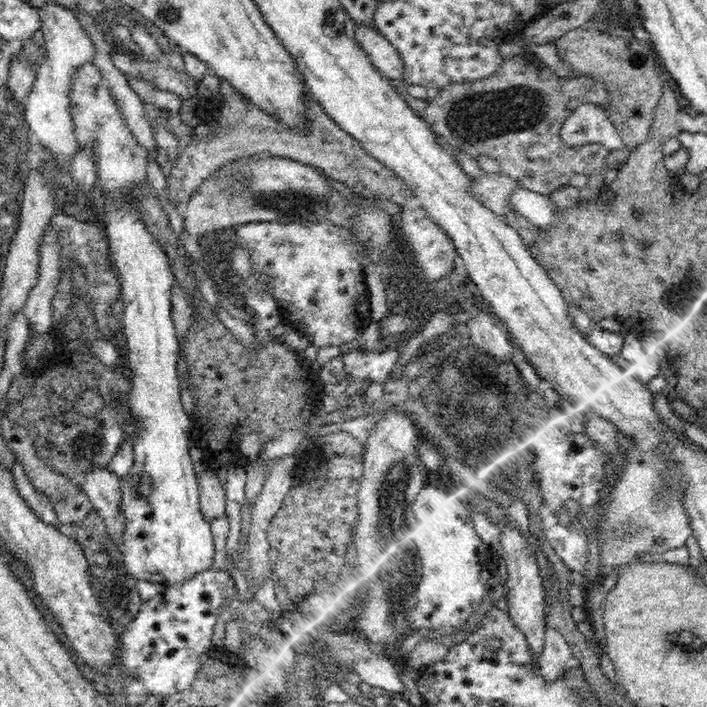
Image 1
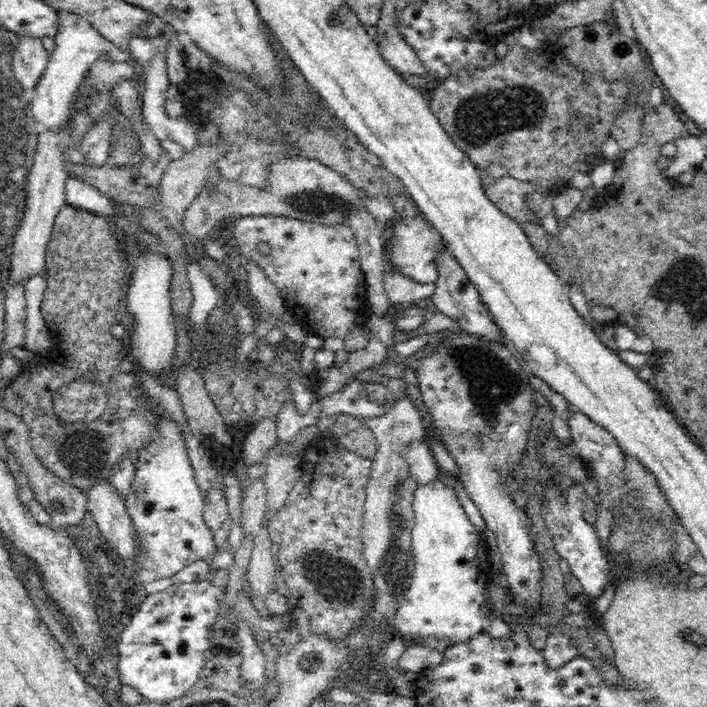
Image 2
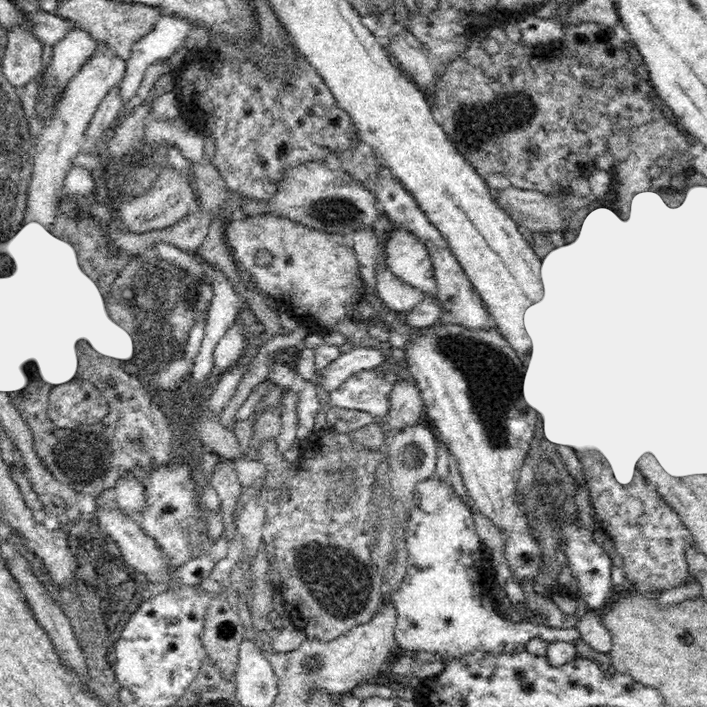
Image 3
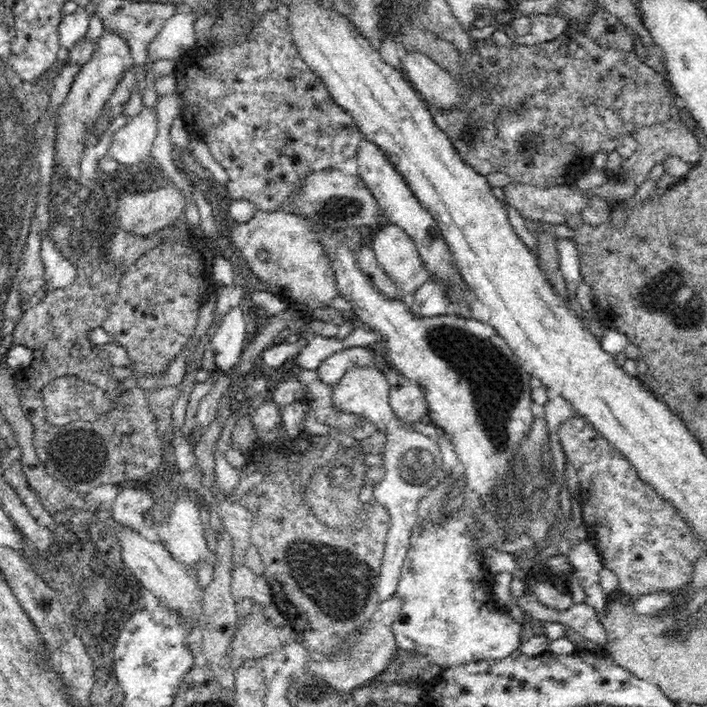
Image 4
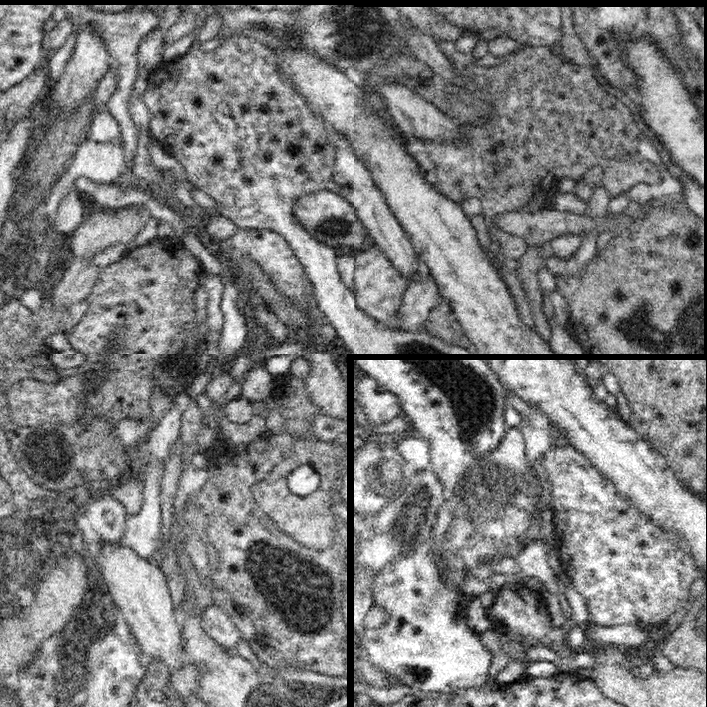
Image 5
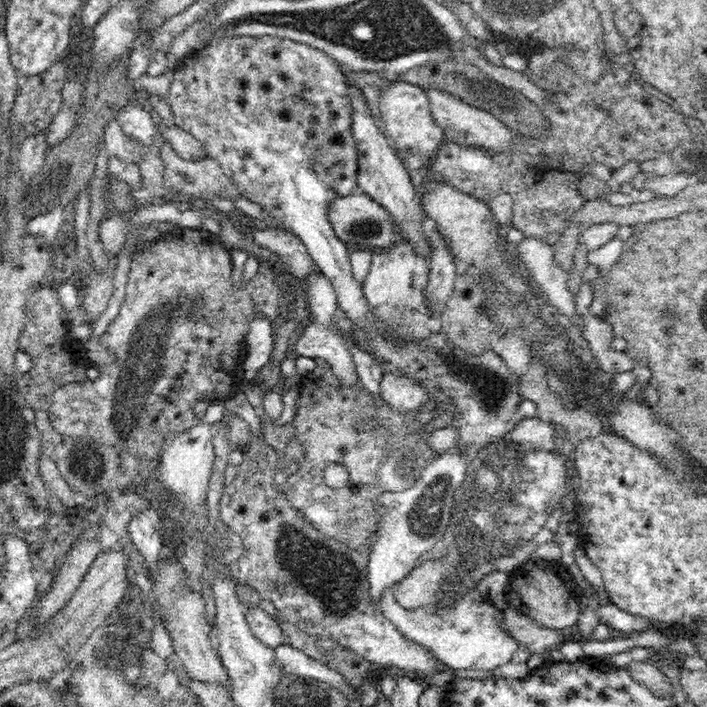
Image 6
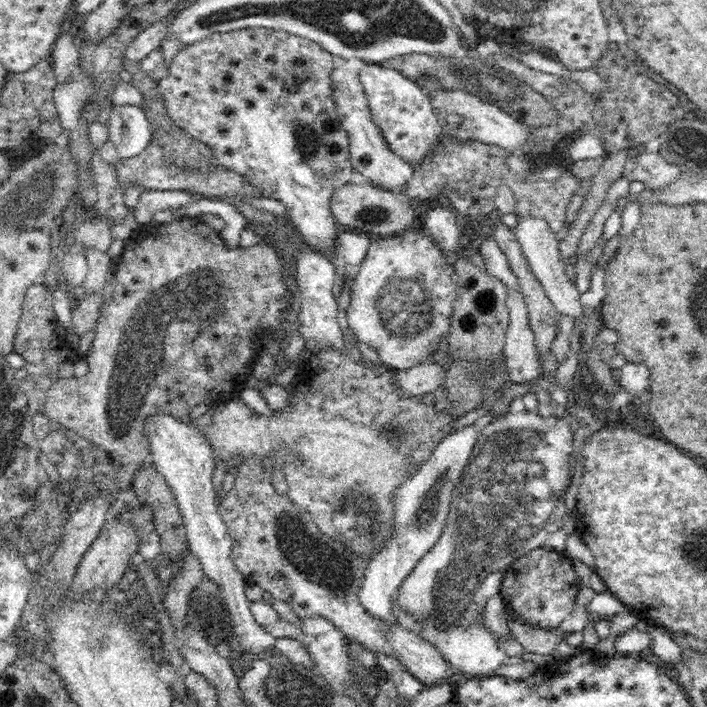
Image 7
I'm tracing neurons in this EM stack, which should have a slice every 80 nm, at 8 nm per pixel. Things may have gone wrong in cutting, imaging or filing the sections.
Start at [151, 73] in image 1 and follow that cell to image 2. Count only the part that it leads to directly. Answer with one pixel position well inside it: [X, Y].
[79, 44]

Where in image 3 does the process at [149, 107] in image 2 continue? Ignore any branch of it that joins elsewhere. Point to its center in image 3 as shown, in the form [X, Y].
[191, 142]

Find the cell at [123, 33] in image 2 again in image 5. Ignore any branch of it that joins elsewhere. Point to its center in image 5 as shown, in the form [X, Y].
[123, 33]

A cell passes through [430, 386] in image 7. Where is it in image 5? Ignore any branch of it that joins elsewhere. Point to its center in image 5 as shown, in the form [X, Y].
[380, 405]

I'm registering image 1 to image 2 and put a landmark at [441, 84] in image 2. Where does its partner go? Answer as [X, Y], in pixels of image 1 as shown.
[432, 89]

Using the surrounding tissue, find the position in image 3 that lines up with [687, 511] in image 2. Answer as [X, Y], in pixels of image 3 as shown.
[691, 516]

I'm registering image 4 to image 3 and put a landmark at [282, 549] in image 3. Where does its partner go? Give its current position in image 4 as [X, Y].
[276, 551]

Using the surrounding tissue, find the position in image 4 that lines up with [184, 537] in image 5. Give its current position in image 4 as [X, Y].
[217, 533]

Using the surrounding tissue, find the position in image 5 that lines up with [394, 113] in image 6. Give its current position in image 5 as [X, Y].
[357, 118]

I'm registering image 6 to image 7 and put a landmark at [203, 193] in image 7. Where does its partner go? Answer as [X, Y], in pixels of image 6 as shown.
[211, 204]

